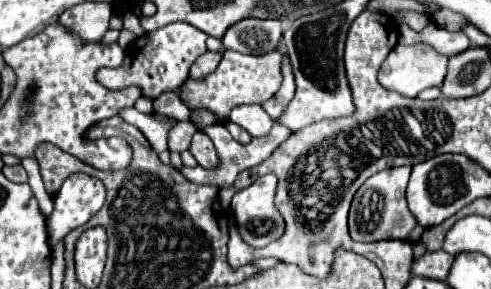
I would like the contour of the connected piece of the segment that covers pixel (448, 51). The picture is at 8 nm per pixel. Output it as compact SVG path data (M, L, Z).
M429 22L423 32L413 32L411 28L401 26L399 44L417 44L417 42L427 42L445 56L455 56L471 46L471 40L463 32L449 32L445 28L435 26L433 22Z

